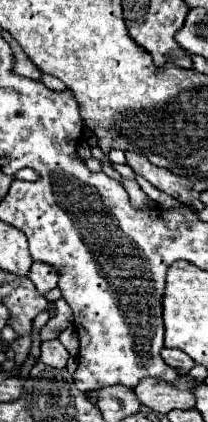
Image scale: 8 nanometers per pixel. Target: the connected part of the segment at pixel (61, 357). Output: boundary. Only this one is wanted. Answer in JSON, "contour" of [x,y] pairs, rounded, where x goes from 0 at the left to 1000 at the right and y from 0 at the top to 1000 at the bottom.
{"contour":[[[245,808],[197,818],[197,846],[188,846],[216,865],[236,870],[284,870],[303,874],[322,865],[332,851],[332,832],[274,832],[274,818],[255,818]]]}

